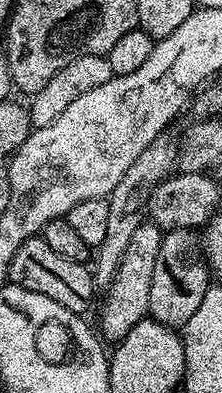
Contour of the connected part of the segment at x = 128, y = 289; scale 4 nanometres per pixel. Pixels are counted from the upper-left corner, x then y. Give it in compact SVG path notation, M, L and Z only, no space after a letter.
M141 223L138 231L134 231L134 236L130 238L126 255L122 255L122 263L111 285L107 286L108 298L100 309L98 329L105 342L118 343L123 337L130 335L132 327L148 317L150 282L154 279L154 259L158 259L158 247L162 247L163 238L164 233L160 226L151 223Z

